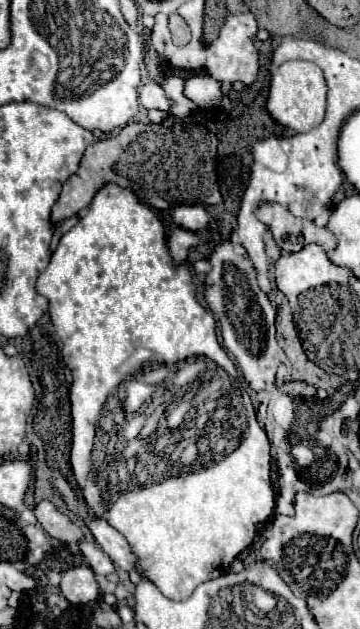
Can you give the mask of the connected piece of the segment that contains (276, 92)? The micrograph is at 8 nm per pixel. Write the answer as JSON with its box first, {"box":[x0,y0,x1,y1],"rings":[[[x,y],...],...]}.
{"box":[267,61,327,133],"rings":[[[287,61],[271,79],[271,91],[267,99],[267,111],[275,121],[293,129],[295,133],[305,133],[317,127],[325,117],[325,95],[327,85],[323,71],[311,61]]]}

